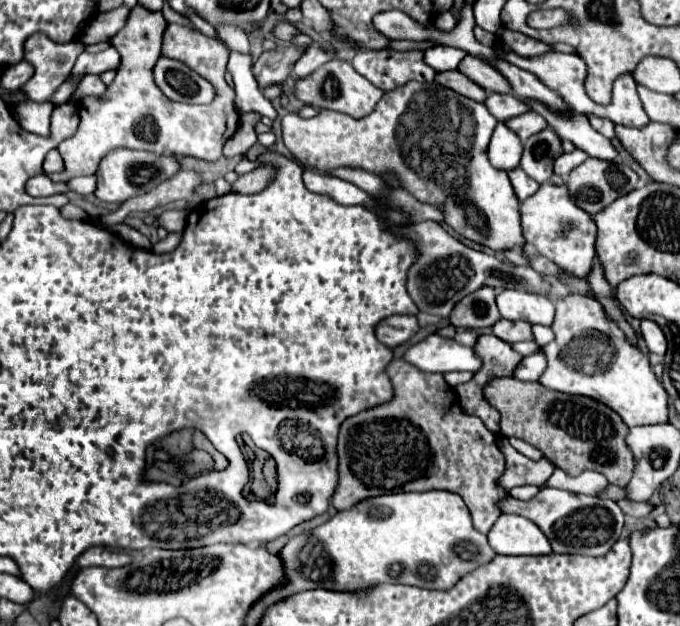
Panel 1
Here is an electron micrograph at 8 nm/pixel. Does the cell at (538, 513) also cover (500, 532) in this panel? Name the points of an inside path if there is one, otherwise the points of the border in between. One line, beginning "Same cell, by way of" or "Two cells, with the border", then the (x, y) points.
Two cells, with the border (501, 513), (514, 513), (534, 522), (550, 541), (553, 551)

